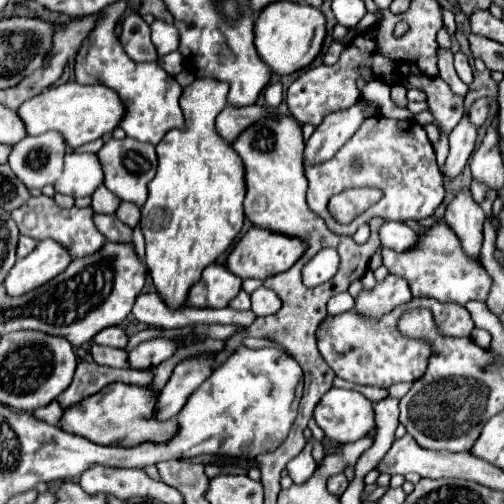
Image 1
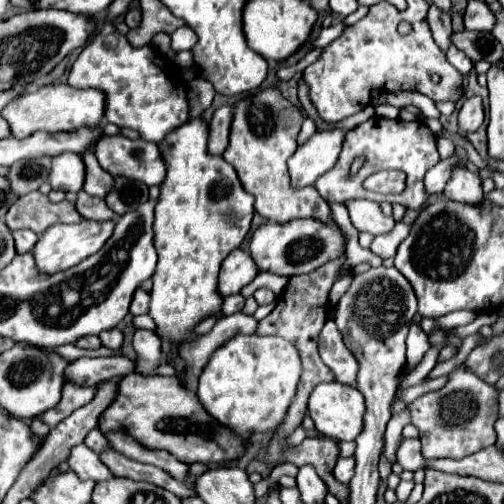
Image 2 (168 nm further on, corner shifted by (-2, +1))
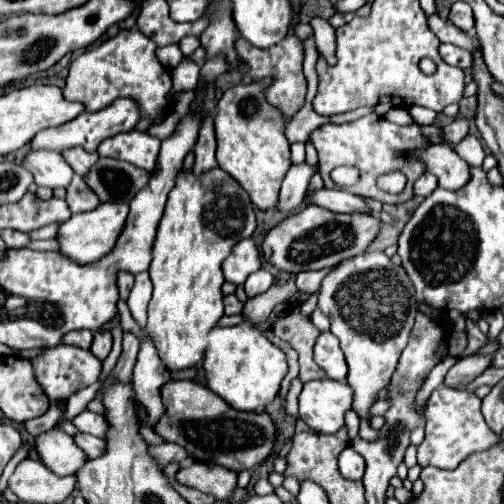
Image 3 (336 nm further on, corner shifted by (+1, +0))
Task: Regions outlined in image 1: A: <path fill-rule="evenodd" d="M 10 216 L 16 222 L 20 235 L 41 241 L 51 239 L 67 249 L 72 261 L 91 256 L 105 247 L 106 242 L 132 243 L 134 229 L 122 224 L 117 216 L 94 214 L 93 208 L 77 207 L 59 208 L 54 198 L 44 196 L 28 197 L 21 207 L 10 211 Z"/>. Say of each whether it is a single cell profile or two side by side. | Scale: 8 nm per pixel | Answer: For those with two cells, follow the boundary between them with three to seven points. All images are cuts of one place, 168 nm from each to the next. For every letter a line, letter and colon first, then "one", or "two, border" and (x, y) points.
A: two, border (94, 214), (92, 217), (94, 225), (108, 240)

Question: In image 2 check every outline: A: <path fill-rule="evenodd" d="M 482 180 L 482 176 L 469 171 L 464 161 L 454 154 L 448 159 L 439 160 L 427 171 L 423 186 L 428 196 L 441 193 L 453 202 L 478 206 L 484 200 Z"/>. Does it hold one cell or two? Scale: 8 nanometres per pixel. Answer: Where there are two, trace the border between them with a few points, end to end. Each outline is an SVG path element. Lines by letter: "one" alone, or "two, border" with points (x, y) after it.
A: two, border (463, 166), (457, 165), (450, 172), (450, 177), (442, 190), (442, 194)

